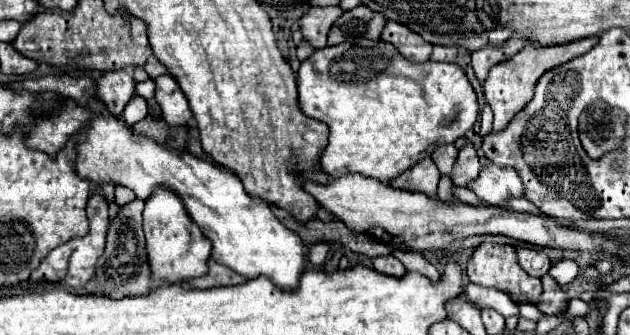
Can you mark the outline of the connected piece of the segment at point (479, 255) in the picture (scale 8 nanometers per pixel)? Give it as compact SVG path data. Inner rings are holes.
M479 244L467 264L467 276L473 284L485 286L485 288L497 288L505 294L509 294L513 300L525 300L531 304L537 304L543 292L541 278L533 278L515 260L515 248L509 244Z

